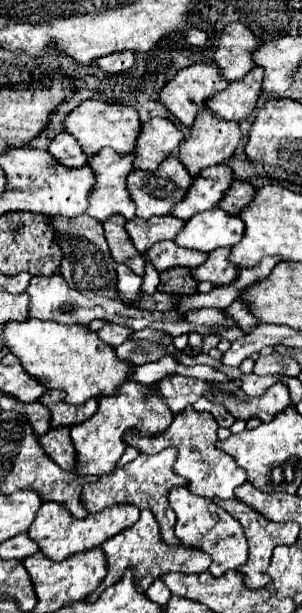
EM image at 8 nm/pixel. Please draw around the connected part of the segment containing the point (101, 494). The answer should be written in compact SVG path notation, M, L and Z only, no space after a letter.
M163 449L161 453L155 453L155 455L139 455L135 461L131 461L129 465L125 467L117 467L113 471L113 475L107 475L107 477L99 477L97 483L85 483L83 485L83 495L81 495L81 503L85 505L85 509L89 513L97 513L97 511L103 511L105 507L111 507L115 503L129 503L129 505L135 505L137 509L149 509L157 523L159 523L159 529L161 529L161 535L163 535L163 541L167 545L179 545L179 539L175 537L175 531L173 531L173 525L175 525L175 515L169 507L169 501L167 501L167 495L169 495L169 489L171 487L179 487L179 485L185 485L185 479L175 475L171 471L173 467L173 461L177 457L177 451L175 449Z

